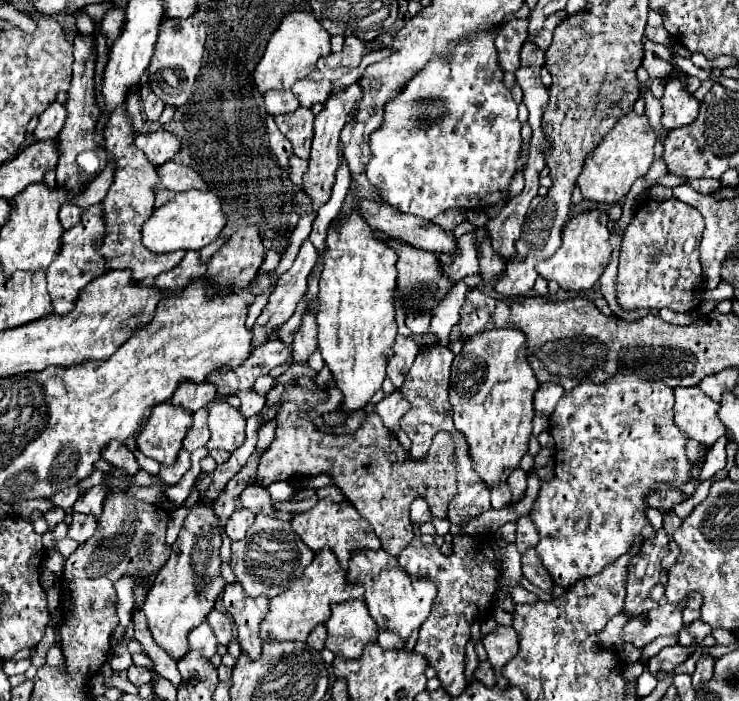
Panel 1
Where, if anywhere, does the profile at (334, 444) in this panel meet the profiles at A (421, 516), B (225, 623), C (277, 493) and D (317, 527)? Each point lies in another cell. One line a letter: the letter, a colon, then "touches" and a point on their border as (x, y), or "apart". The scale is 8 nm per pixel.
A: touches (426, 503)
B: apart
C: touches (278, 480)
D: touches (365, 519)

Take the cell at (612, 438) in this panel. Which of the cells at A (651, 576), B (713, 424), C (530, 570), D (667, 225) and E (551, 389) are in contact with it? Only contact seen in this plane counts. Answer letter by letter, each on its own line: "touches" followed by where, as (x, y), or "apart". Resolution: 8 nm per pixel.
A: touches (651, 537)
B: touches (673, 417)
C: touches (544, 564)
D: apart
E: touches (556, 404)

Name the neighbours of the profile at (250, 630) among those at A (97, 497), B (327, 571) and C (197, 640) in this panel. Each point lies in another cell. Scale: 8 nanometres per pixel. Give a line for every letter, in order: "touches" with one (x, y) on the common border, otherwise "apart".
A: apart
B: touches (263, 619)
C: apart

